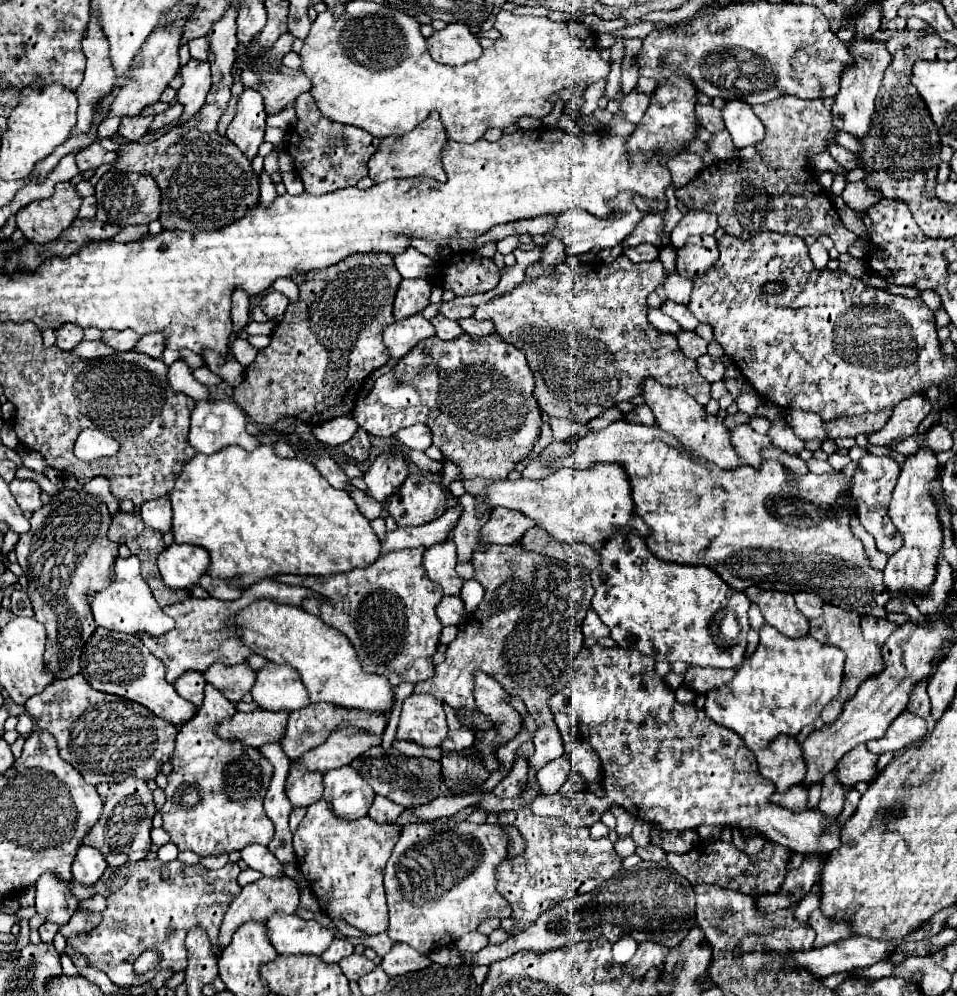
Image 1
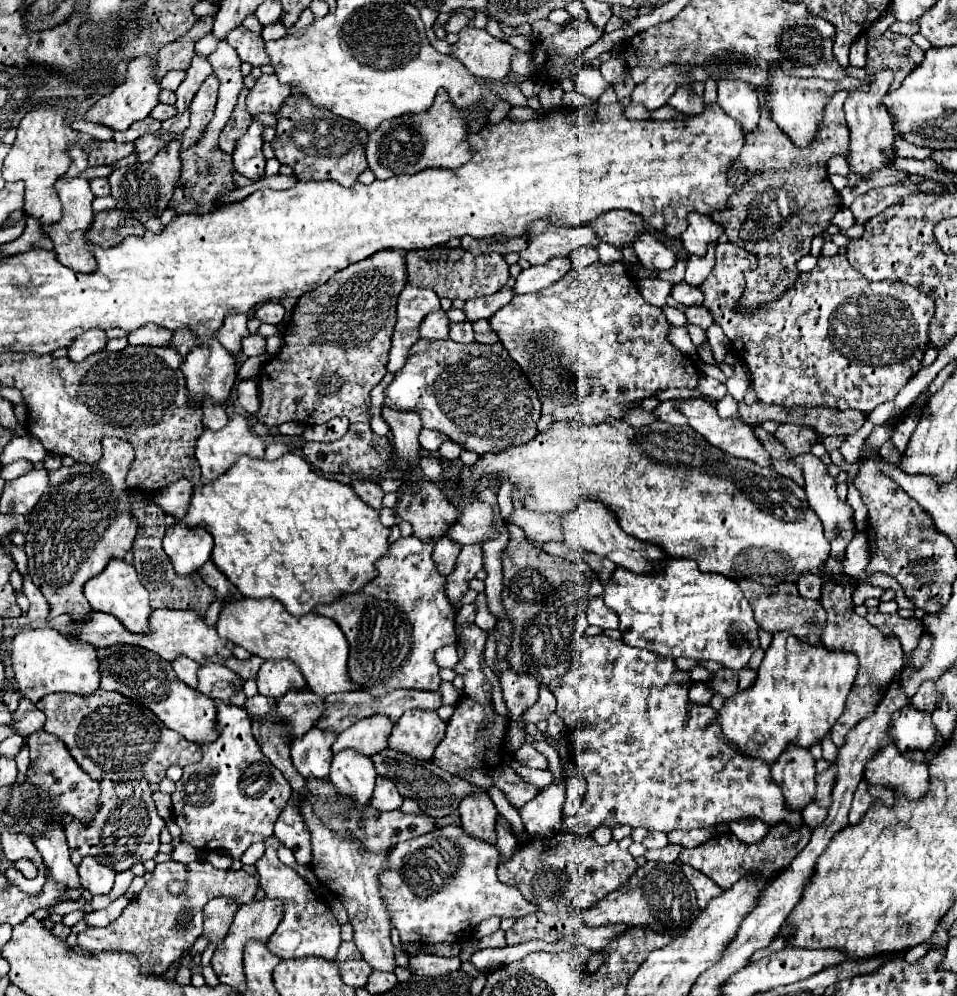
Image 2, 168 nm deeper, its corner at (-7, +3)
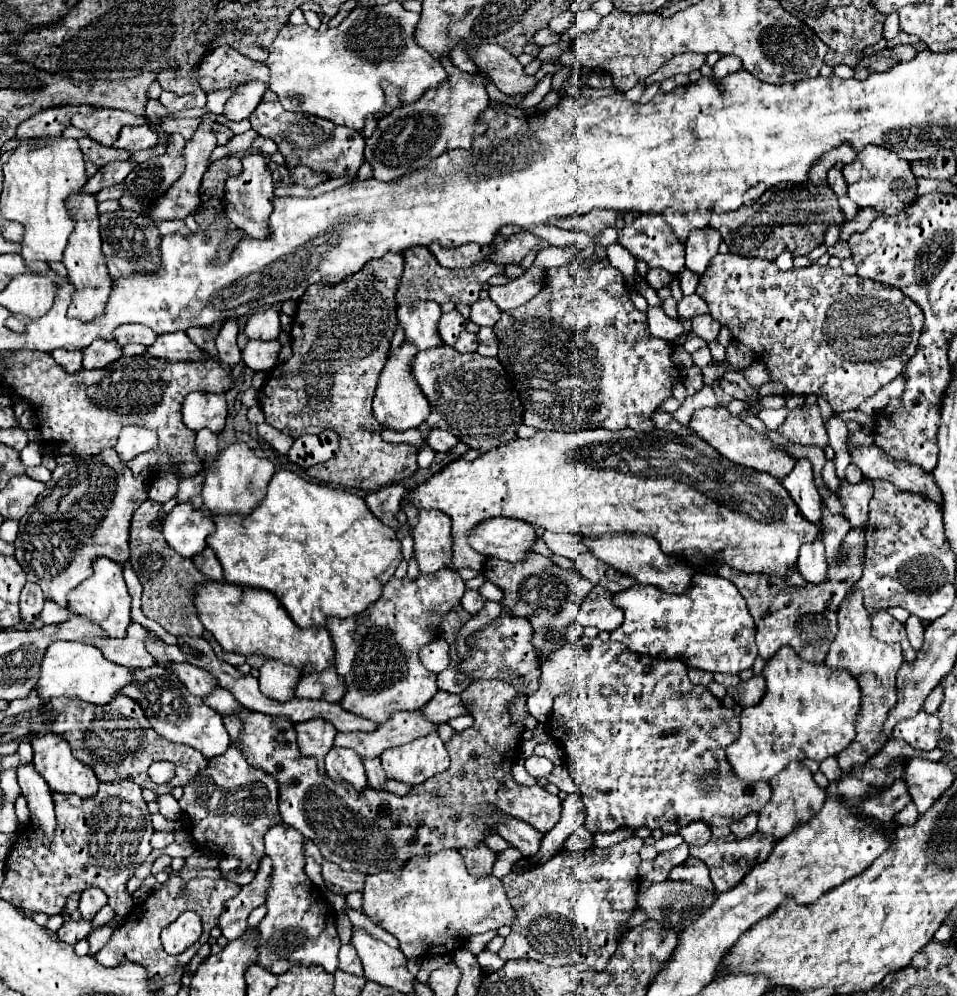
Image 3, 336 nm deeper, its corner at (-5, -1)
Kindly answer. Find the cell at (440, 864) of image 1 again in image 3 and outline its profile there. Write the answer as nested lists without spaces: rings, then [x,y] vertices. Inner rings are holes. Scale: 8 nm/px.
[[[454,849],[438,851],[434,855],[416,855],[398,871],[384,871],[366,877],[364,885],[364,913],[382,929],[392,933],[400,941],[400,949],[406,957],[420,957],[422,953],[430,955],[448,955],[458,949],[458,941],[466,941],[466,937],[484,933],[490,929],[500,929],[502,925],[512,925],[516,919],[516,911],[506,899],[506,889],[502,881],[494,875],[476,877],[466,871],[466,863],[462,855]]]

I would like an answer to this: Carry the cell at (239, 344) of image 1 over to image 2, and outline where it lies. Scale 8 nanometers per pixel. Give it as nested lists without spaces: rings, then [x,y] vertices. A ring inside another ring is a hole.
[[[250,335],[242,339],[242,351],[246,357],[256,357],[266,353],[266,339],[260,335]]]

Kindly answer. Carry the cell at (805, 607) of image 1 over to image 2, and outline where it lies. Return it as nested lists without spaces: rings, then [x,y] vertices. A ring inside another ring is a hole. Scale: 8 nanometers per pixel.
[[[804,571],[798,579],[798,591],[802,597],[810,599],[820,599],[822,595],[822,579],[810,571]]]

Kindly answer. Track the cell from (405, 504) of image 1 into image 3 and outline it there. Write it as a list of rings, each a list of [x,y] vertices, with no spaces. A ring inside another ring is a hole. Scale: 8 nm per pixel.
[[[442,511],[418,513],[418,521],[412,527],[414,537],[414,559],[422,573],[432,573],[450,565],[450,517]]]

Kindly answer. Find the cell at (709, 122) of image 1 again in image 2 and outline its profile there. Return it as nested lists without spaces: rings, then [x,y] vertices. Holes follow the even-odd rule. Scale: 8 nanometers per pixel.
[[[690,85],[686,87],[680,87],[672,99],[668,101],[670,107],[674,107],[676,111],[680,113],[686,113],[686,115],[692,115],[692,113],[700,113],[702,111],[702,97],[698,97]]]

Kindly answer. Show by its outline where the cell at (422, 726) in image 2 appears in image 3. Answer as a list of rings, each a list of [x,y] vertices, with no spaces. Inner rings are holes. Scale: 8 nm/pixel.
[[[436,731],[406,745],[386,749],[380,755],[380,761],[388,779],[398,779],[412,787],[448,769],[450,765],[446,745]]]

